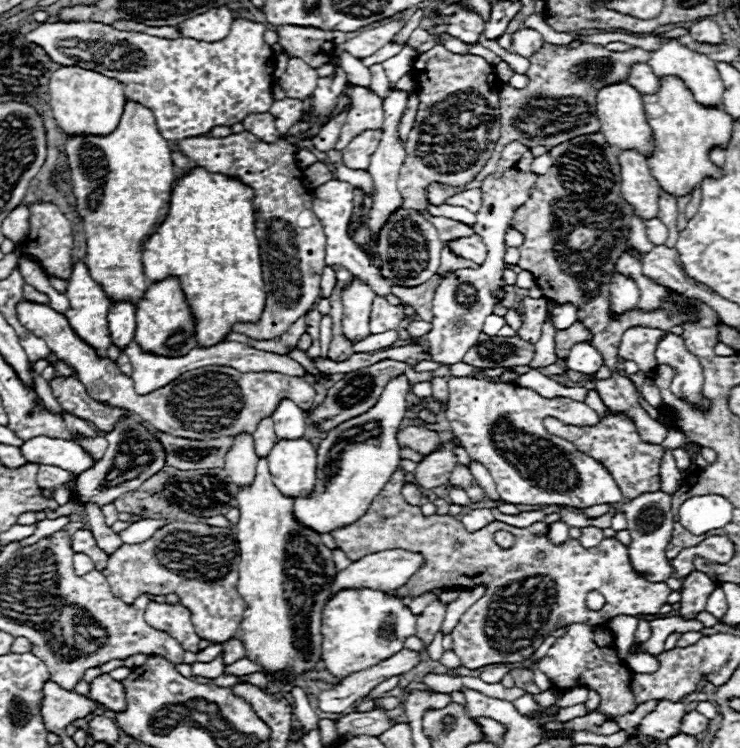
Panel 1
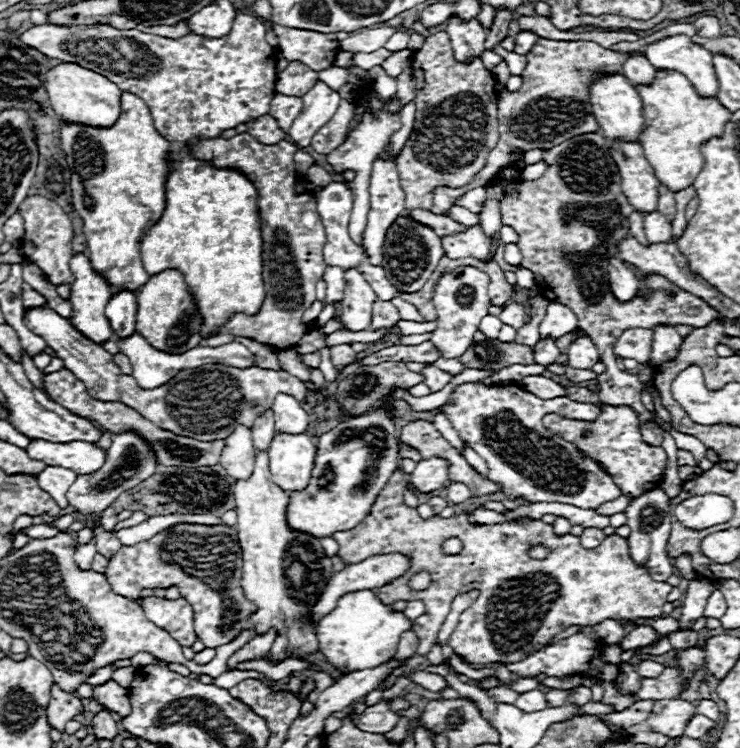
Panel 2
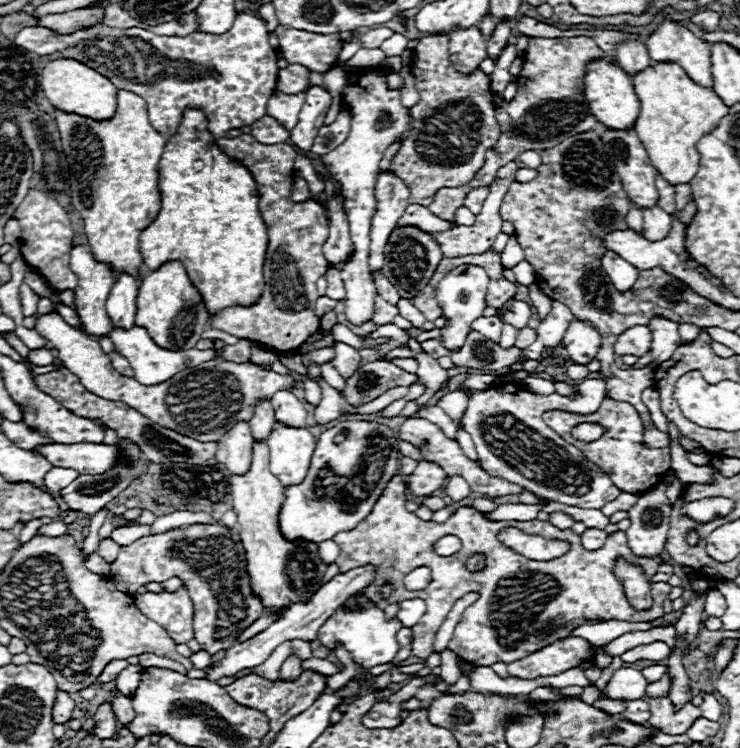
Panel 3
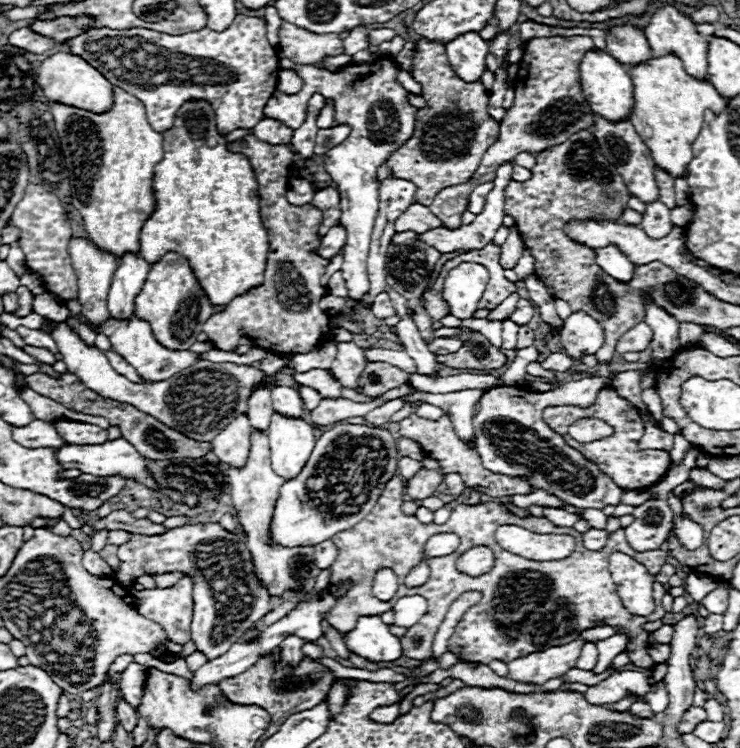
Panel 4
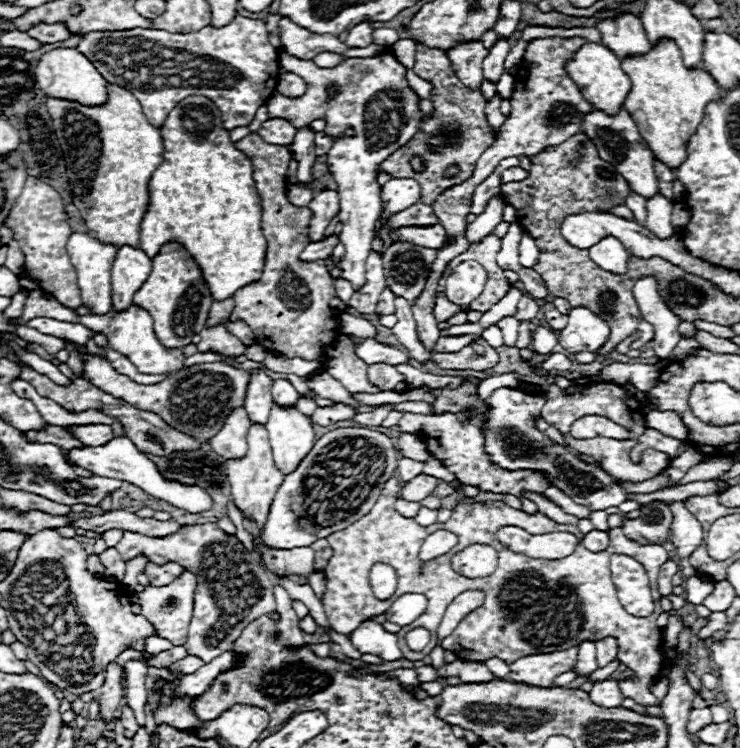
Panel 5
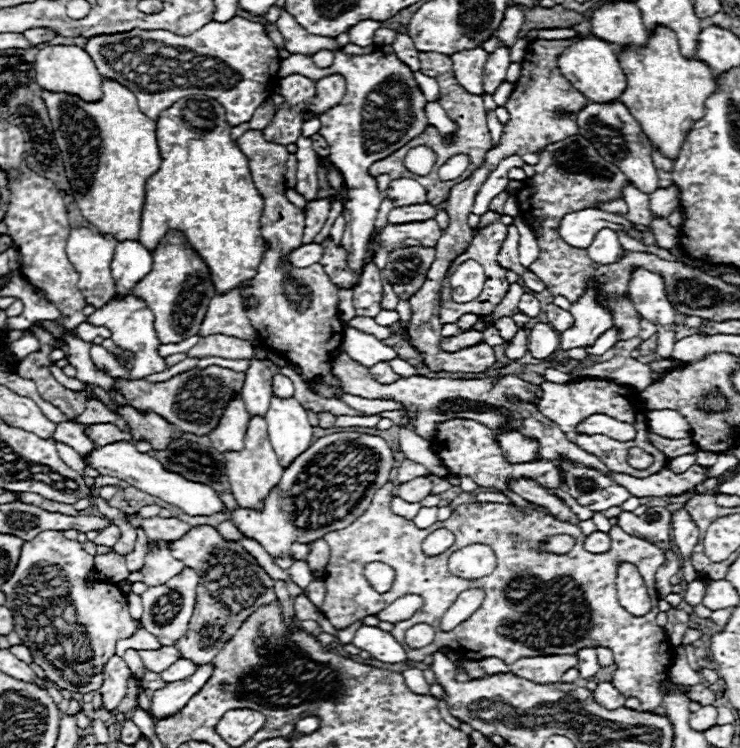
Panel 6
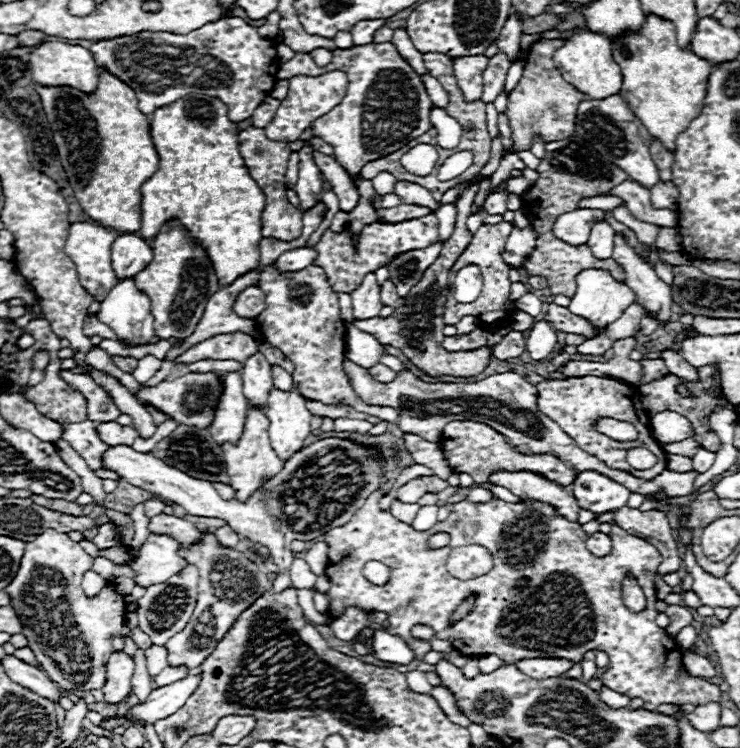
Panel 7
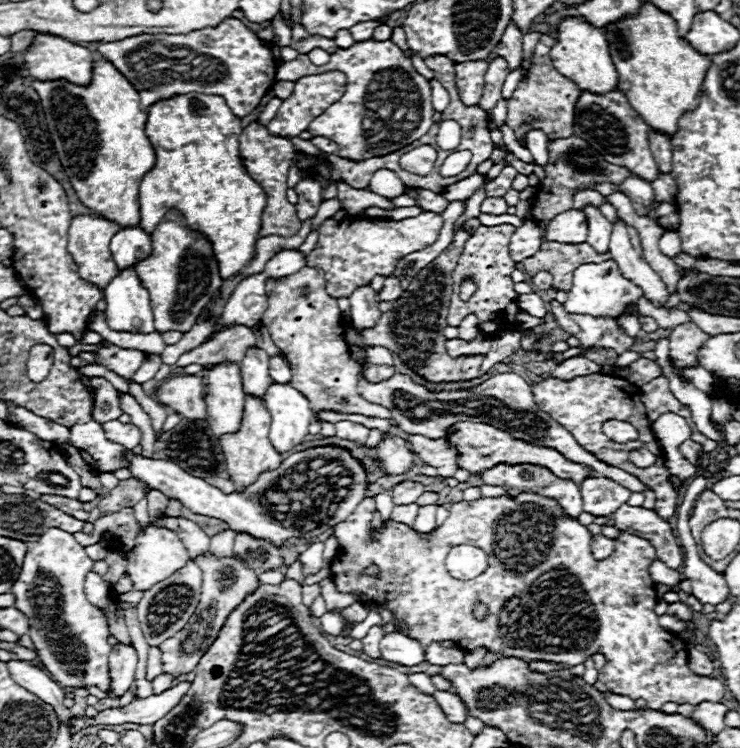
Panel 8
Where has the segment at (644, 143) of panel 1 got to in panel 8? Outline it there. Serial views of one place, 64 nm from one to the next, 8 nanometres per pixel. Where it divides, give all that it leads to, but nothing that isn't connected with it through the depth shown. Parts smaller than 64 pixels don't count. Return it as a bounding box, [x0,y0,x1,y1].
[550,18,618,94]

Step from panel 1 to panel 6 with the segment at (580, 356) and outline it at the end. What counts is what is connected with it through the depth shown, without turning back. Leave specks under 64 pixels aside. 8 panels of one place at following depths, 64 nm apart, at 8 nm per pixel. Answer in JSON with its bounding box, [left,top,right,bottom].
[560,282,612,348]

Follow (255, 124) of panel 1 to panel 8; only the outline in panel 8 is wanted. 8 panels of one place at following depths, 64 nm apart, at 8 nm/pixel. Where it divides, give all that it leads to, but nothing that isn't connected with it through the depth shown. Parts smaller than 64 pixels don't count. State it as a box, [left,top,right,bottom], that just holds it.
[268,70,346,138]

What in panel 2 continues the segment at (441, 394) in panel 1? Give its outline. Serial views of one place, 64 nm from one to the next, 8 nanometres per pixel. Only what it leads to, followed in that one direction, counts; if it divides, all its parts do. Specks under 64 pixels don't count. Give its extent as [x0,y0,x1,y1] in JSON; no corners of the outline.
[422,366,452,392]

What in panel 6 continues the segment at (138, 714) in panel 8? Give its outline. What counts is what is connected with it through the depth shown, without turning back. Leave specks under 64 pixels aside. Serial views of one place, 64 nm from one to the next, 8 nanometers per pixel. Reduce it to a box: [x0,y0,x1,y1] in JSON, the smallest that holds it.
[152,664,214,720]

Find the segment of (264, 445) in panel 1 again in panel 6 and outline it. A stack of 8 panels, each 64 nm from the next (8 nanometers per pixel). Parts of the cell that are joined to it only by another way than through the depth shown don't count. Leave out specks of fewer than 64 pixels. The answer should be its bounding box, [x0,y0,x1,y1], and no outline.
[242,360,272,416]

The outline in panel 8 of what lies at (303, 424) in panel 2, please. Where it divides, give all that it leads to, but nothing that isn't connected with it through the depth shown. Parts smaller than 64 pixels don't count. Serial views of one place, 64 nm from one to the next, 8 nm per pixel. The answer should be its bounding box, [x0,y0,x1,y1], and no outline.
[270,356,290,382]

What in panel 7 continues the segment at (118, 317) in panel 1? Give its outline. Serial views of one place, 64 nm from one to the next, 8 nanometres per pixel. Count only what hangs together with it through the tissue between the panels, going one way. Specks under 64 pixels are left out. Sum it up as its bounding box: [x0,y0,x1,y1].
[112,234,152,278]

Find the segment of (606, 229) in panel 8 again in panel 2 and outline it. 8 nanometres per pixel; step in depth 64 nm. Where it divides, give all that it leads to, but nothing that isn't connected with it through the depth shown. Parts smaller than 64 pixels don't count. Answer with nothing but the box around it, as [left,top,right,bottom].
[608,258,638,302]

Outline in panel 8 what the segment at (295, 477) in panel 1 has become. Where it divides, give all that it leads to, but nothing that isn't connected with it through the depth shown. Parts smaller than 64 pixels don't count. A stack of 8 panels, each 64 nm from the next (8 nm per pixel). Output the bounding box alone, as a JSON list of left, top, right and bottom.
[264,384,314,454]

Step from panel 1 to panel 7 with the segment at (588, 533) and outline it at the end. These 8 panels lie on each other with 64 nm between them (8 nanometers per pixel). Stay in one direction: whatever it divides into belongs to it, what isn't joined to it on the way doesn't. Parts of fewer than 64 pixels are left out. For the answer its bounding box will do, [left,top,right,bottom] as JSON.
[586,532,612,556]

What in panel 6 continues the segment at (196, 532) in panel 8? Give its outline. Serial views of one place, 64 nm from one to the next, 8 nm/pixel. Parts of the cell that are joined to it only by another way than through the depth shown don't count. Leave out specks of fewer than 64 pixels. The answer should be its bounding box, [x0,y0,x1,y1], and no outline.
[128,514,192,540]

